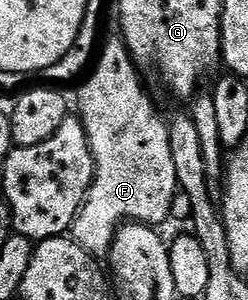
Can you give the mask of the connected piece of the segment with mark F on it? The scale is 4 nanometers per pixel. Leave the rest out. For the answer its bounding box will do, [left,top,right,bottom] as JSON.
[69,35,180,259]

